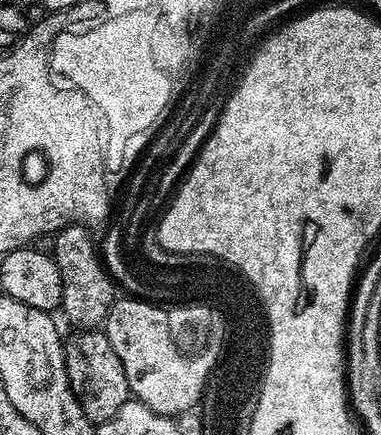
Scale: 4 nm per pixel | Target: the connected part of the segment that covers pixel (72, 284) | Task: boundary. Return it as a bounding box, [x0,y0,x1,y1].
[50,224,117,330]

